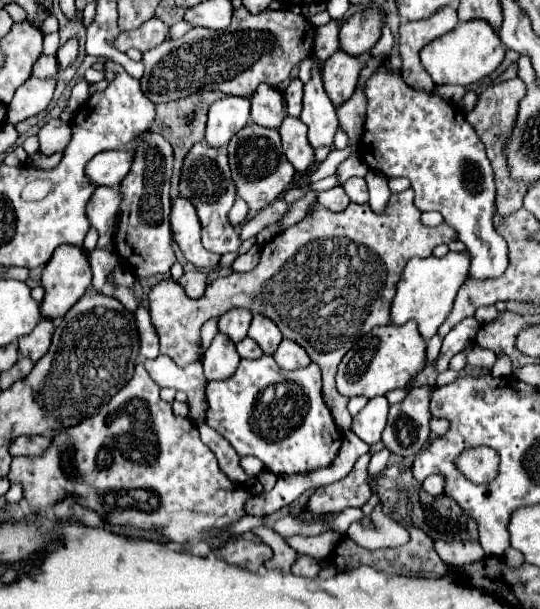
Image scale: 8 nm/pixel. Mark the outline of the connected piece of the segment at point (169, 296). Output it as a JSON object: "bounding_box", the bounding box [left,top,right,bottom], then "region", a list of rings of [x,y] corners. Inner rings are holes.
{"bounding_box":[150,188,456,432],"region":[[[408,188],[400,194],[392,194],[384,212],[380,212],[380,214],[376,214],[370,208],[370,204],[352,202],[342,212],[330,212],[328,208],[320,206],[320,202],[316,202],[308,210],[304,220],[300,220],[298,224],[280,232],[278,236],[274,236],[270,242],[266,242],[262,246],[260,262],[254,270],[232,272],[230,276],[216,278],[214,282],[208,284],[202,298],[196,298],[196,300],[188,298],[186,292],[182,290],[182,286],[178,286],[174,280],[162,280],[158,286],[154,286],[150,292],[150,316],[152,316],[152,326],[160,340],[160,352],[174,358],[174,362],[178,366],[188,366],[190,362],[196,362],[200,358],[198,356],[198,346],[200,346],[198,332],[206,320],[220,318],[222,314],[226,314],[232,308],[246,308],[252,314],[262,314],[280,328],[284,338],[298,342],[308,352],[312,362],[318,362],[318,366],[322,370],[326,404],[332,410],[336,426],[342,432],[348,432],[352,416],[348,414],[346,404],[350,398],[342,396],[336,390],[336,380],[334,380],[342,356],[362,336],[366,336],[374,326],[390,322],[390,304],[392,304],[394,290],[396,290],[396,284],[400,280],[400,274],[404,270],[406,262],[414,256],[420,256],[420,258],[430,256],[438,244],[448,244],[452,238],[456,238],[456,234],[454,234],[454,230],[450,230],[450,226],[446,226],[446,222],[440,226],[434,226],[434,228],[420,224],[420,210],[414,206],[414,190],[412,188]]]}

